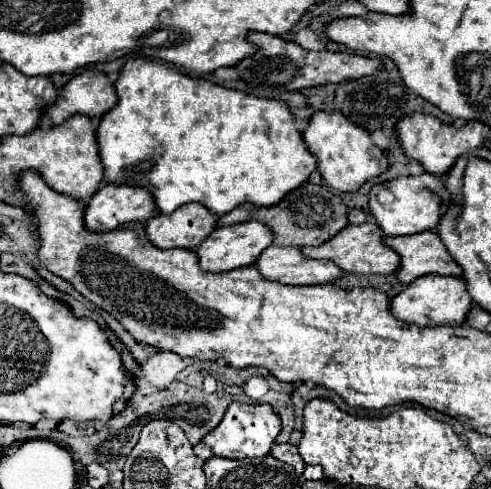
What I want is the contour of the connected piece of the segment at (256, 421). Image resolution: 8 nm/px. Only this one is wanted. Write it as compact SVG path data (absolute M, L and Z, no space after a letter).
M232 403L222 419L222 423L210 431L202 443L206 443L214 455L218 457L228 457L228 459L246 459L246 457L266 457L280 435L282 425L280 417L274 413L270 405L242 405L242 403Z

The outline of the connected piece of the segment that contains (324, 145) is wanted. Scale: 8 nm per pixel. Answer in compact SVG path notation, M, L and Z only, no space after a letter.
M318 111L304 131L304 141L318 159L318 171L322 173L324 181L340 193L358 191L366 181L380 177L390 167L388 157L372 143L370 135L336 111Z

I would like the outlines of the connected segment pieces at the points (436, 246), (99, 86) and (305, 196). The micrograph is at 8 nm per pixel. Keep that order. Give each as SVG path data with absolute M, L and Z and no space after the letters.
M422 231L406 237L384 237L384 243L402 257L402 267L396 271L396 275L404 285L430 273L454 277L462 275L458 263L452 261L450 253L434 231Z
M86 69L80 75L72 77L64 87L58 103L50 107L50 117L54 125L62 125L68 117L80 113L86 117L102 117L118 103L114 83L108 75L100 71Z
M304 183L302 187L298 187L296 191L286 195L286 199L282 199L276 207L254 207L254 209L250 209L250 205L240 205L234 211L222 215L218 219L218 225L222 227L222 225L234 225L234 223L244 223L244 221L256 219L256 221L264 221L274 231L274 243L276 245L318 247L318 245L326 243L328 239L332 239L336 233L340 233L348 225L346 211L348 209L346 209L346 205L338 193L334 193L332 189L328 189L324 185Z

